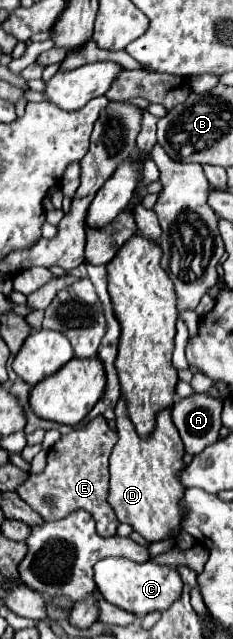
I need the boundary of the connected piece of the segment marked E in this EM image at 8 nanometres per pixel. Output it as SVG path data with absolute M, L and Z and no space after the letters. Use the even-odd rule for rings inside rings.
M95 417L93 421L89 421L79 431L75 429L69 435L63 435L51 447L43 473L41 475L29 475L17 487L17 495L33 511L37 511L43 517L43 521L57 521L57 519L63 519L77 509L85 509L95 519L97 533L101 537L115 535L119 521L117 521L111 505L107 505L109 455L111 455L111 449L115 447L115 443L117 443L117 431L107 425L105 417ZM45 495L49 495L53 499L53 507L43 503Z

